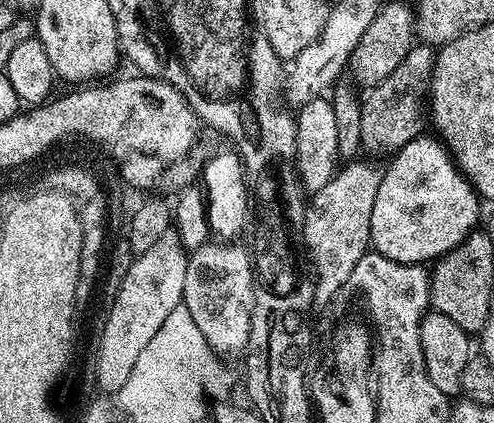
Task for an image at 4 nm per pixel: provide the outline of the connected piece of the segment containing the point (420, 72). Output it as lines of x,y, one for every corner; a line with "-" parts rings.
415,43
411,45
408,55
388,79
369,90
370,93
362,101
360,115
360,131
362,132
362,149
370,153
386,153
393,155
409,143
413,137
419,136
422,129
422,113
427,112
428,94
430,92
430,76
434,74
435,50
429,45

